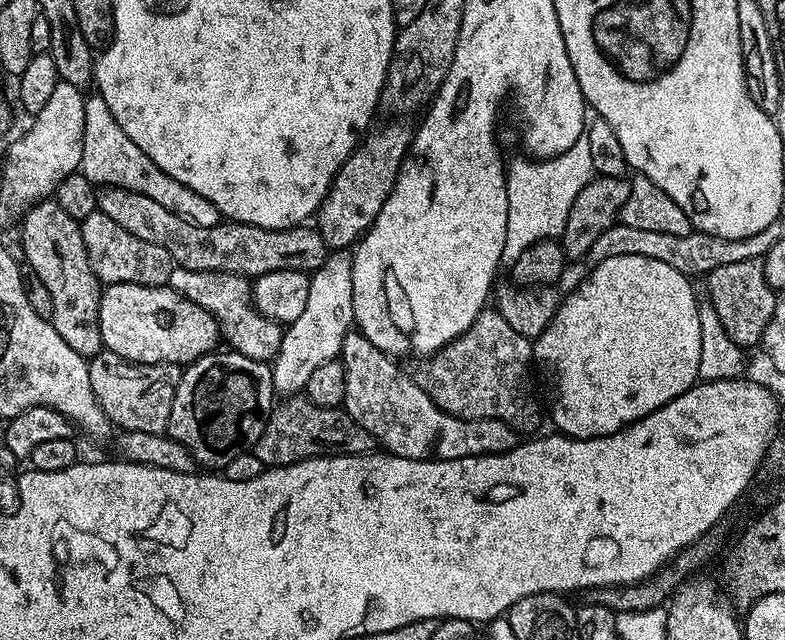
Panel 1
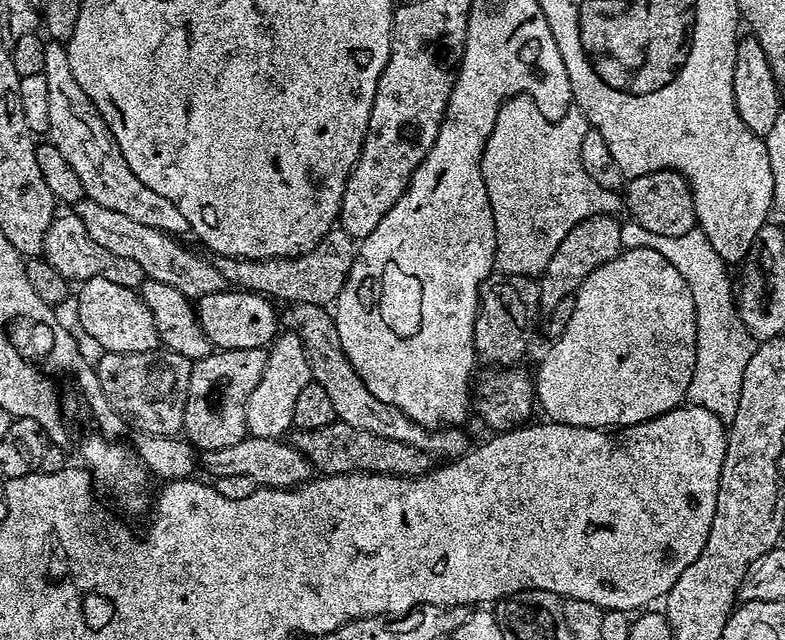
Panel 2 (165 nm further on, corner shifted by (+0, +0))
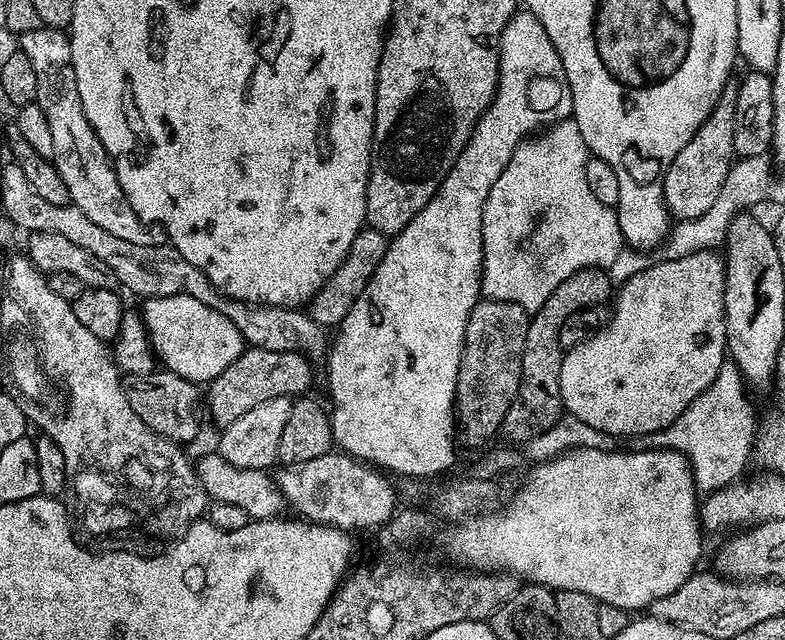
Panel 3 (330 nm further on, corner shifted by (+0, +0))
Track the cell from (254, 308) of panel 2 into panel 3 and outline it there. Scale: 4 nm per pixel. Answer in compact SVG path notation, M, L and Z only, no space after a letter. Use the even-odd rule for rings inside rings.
M174 294L173 296L150 296L143 301L142 315L144 318L144 329L148 331L148 342L154 353L155 359L160 360L165 369L182 378L186 378L191 384L207 386L211 384L230 362L234 362L244 353L244 335L218 310L206 306L206 302L198 302L198 298L190 298L186 294Z

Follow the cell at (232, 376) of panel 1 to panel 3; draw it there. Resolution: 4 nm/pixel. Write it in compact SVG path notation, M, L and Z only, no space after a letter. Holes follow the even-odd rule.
M251 346L245 347L244 353L218 378L214 378L206 388L206 412L221 429L230 426L246 410L254 410L254 406L262 406L262 402L270 402L274 398L299 398L309 391L312 384L313 361L302 352L279 352L278 350L262 350Z

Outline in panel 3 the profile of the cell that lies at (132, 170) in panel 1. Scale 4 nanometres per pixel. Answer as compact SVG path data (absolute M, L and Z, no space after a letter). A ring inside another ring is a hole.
M42 26L38 30L23 33L19 40L19 51L30 58L34 74L38 78L35 103L39 104L42 114L46 114L46 122L50 122L50 134L54 134L54 154L51 161L56 165L58 174L62 174L66 190L70 190L72 205L82 210L82 214L86 214L90 222L102 226L102 230L115 234L125 242L138 242L138 246L168 244L168 235L161 224L148 224L138 218L138 214L134 214L126 194L122 194L122 186L116 177L112 159L106 154L98 134L94 134L86 118L86 110L82 110L82 98L78 98L78 78L74 78L69 33Z

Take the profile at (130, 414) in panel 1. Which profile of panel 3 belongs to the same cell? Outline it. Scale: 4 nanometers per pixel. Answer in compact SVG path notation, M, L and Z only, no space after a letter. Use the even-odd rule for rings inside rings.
M153 370L144 376L131 377L125 383L124 393L134 414L138 414L138 418L142 418L142 422L146 422L146 426L150 426L150 430L159 436L174 440L181 446L188 446L199 434L202 392L186 378L167 370Z

